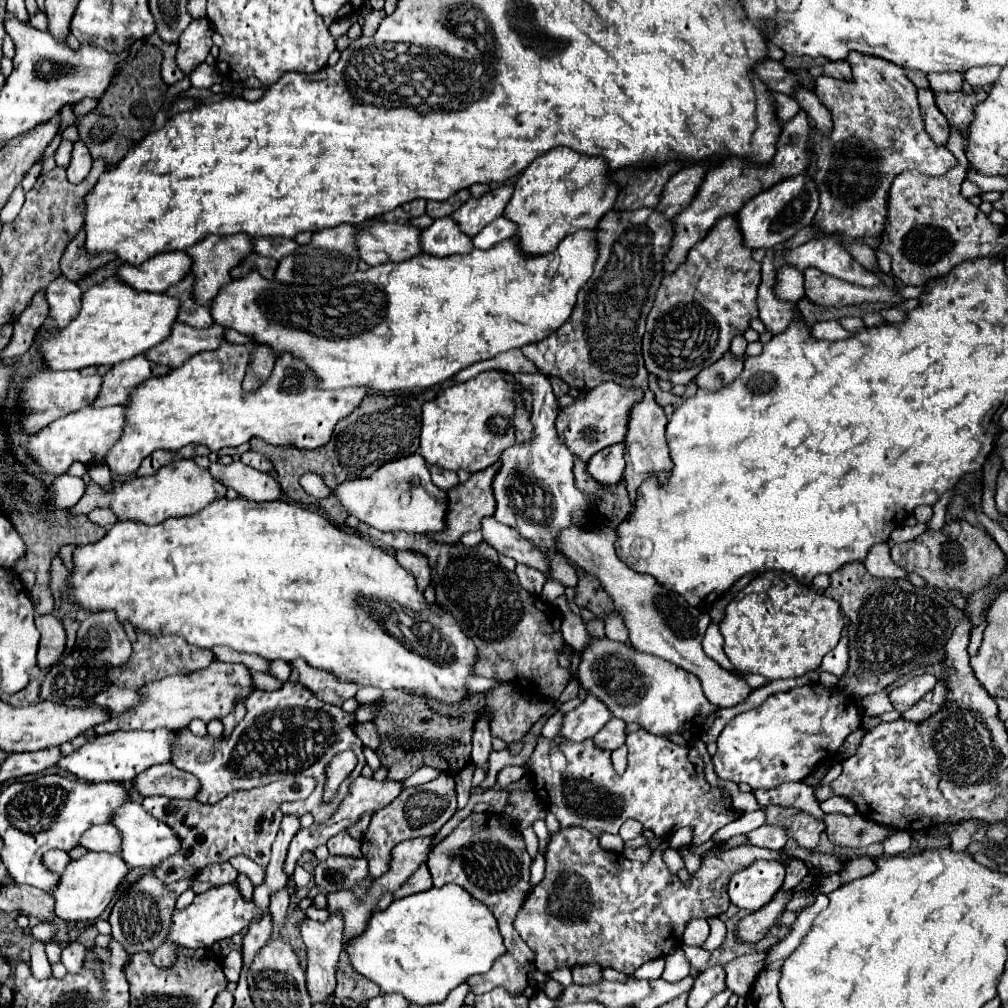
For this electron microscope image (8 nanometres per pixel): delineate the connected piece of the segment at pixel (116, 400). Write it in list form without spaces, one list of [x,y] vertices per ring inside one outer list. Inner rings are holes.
[[[143,354],[135,356],[133,360],[123,360],[115,364],[103,378],[101,378],[101,390],[93,402],[93,408],[103,408],[103,406],[115,406],[115,404],[125,404],[129,392],[159,374],[167,374],[169,368],[161,364],[153,364],[145,360]]]

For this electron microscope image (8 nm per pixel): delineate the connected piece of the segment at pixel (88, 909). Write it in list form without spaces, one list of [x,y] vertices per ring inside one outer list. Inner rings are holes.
[[[87,852],[79,860],[71,860],[67,868],[61,872],[57,888],[51,892],[55,906],[53,912],[59,920],[65,922],[85,922],[85,920],[95,920],[99,914],[109,906],[111,896],[115,894],[119,882],[127,876],[129,866],[121,860],[117,854],[109,852]]]

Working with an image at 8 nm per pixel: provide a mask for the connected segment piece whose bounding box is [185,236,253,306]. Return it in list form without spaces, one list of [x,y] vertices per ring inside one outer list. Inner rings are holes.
[[[205,236],[201,242],[185,248],[185,254],[191,256],[193,264],[191,264],[191,272],[195,276],[195,284],[193,284],[193,300],[199,306],[205,306],[213,300],[213,296],[217,294],[217,290],[229,282],[229,270],[233,266],[239,264],[239,260],[243,256],[247,256],[249,252],[253,252],[249,248],[251,238],[249,236]]]

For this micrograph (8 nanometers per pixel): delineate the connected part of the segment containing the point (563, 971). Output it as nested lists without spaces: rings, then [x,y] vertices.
[[[557,968],[557,970],[549,972],[549,978],[551,978],[551,980],[555,980],[559,986],[563,986],[563,990],[565,990],[567,986],[571,986],[571,984],[573,984],[569,968]]]

